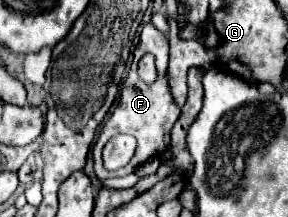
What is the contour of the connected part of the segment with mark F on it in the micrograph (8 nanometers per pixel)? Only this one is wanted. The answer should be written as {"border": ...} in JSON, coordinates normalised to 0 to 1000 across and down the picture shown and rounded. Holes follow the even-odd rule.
{"border":[[[500,111],[493,147],[486,147],[486,194],[479,212],[465,221],[458,240],[458,295],[451,295],[451,341],[438,350],[438,369],[417,387],[417,461],[403,479],[403,498],[389,507],[382,544],[361,562],[361,590],[340,627],[340,654],[326,673],[326,793],[340,811],[340,829],[361,829],[361,774],[347,765],[354,756],[354,673],[347,664],[368,664],[389,627],[403,618],[458,618],[479,654],[472,673],[472,710],[458,719],[458,737],[410,793],[396,793],[403,811],[438,811],[438,802],[458,802],[500,737],[528,728],[528,719],[549,719],[563,710],[583,673],[590,673],[590,599],[597,581],[611,571],[618,535],[625,535],[625,488],[604,470],[597,452],[597,424],[590,424],[590,396],[583,396],[583,258],[590,258],[590,203],[583,203],[583,175],[549,147],[528,111]],[[500,240],[528,240],[542,258],[542,313],[549,313],[549,359],[542,378],[528,387],[507,387],[500,369],[486,369],[479,332],[472,332],[472,295],[486,276],[486,258]]]}

